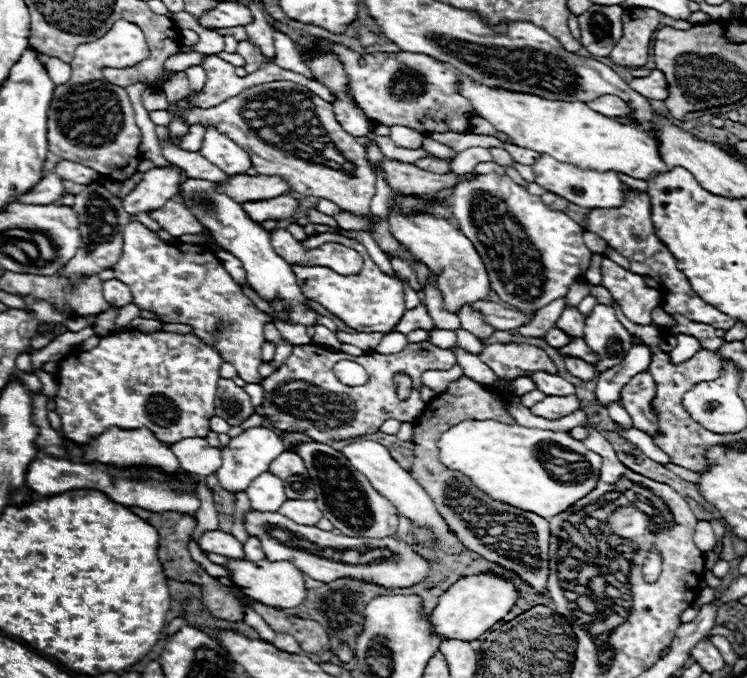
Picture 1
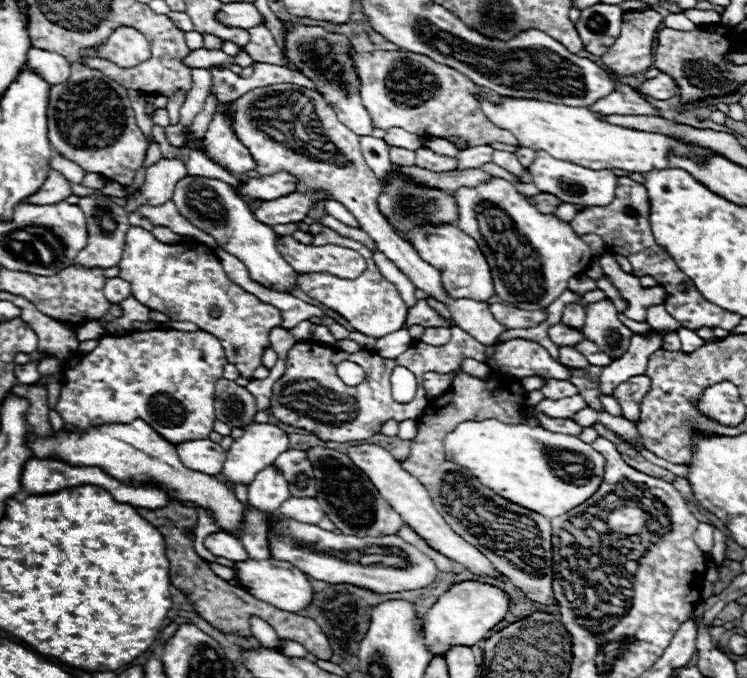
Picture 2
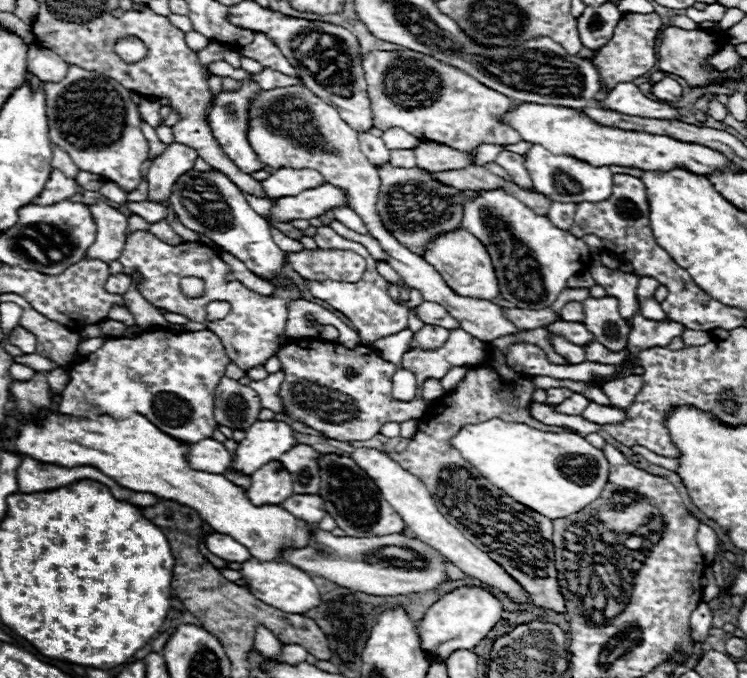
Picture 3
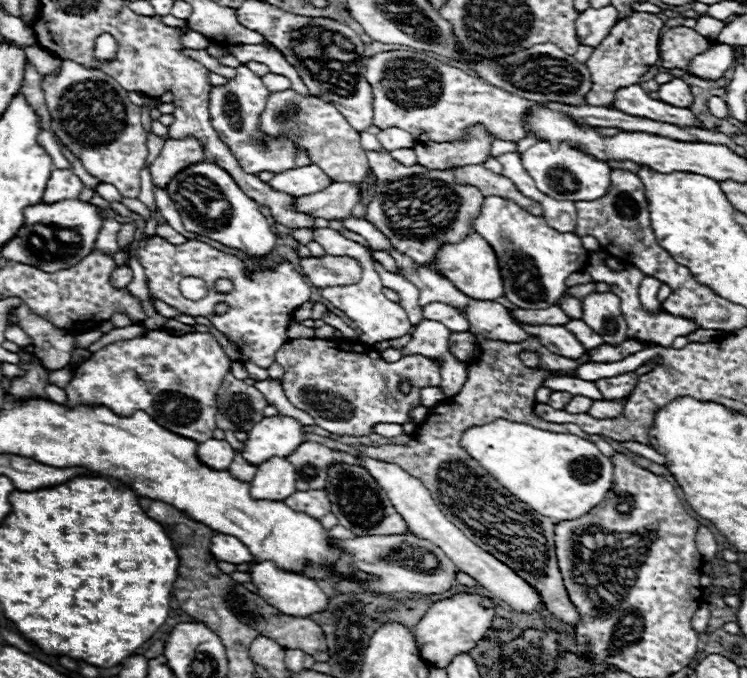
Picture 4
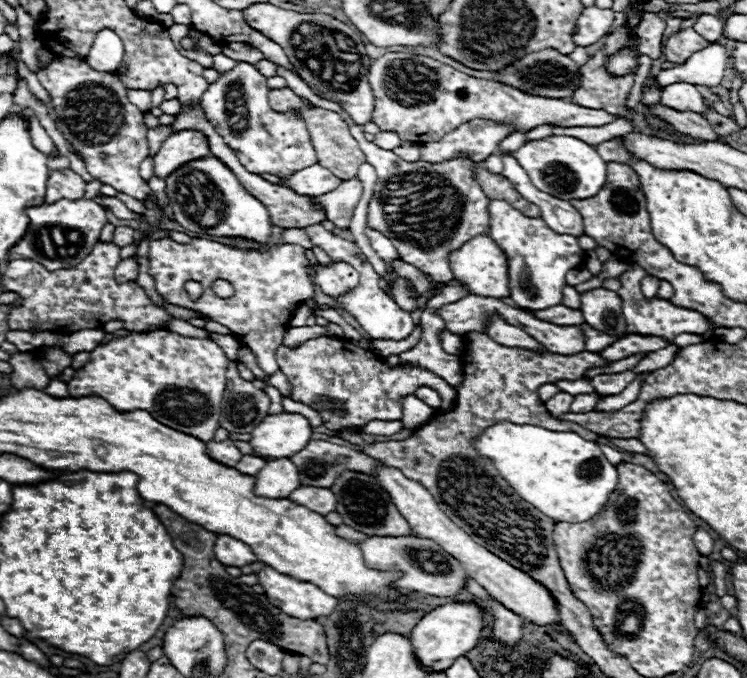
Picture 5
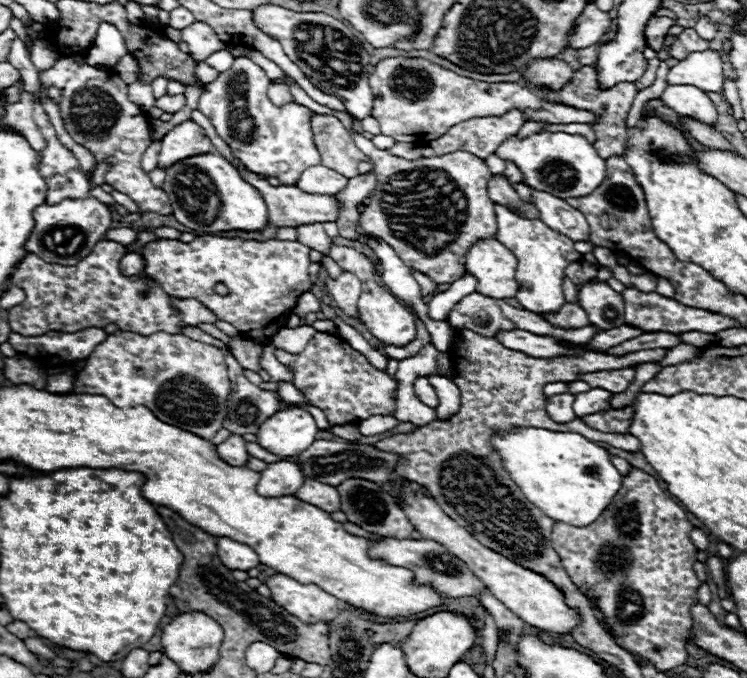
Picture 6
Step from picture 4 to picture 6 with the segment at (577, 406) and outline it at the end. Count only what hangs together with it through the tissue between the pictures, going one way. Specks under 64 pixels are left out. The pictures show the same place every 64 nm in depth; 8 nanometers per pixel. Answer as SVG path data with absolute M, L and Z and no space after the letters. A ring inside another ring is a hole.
M592 388L590 392L584 392L584 394L576 396L576 400L574 400L574 414L576 416L586 416L586 414L610 410L610 406L608 406L608 398L610 396L612 394L602 390L602 388Z

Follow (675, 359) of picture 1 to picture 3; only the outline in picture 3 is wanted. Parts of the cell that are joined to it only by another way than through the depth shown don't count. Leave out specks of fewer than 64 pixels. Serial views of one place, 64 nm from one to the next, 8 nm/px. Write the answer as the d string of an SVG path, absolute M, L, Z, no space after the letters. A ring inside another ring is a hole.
M688 330L684 332L684 336L680 336L684 346L690 348L690 346L698 346L698 344L708 344L712 340L712 334L710 332L698 332L698 330Z

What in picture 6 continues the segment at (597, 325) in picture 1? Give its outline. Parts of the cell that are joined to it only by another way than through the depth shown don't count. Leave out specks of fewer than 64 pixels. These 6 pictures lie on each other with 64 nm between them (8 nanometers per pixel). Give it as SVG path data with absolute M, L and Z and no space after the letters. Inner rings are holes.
M606 282L582 284L578 290L578 304L588 312L590 324L600 330L624 324L624 300Z

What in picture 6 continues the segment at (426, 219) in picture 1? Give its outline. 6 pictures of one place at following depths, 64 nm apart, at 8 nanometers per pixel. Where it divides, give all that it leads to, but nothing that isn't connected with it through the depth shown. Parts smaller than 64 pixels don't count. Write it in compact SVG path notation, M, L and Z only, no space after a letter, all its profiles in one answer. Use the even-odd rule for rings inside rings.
M478 240L464 254L464 272L476 278L476 292L492 298L516 296L516 258L500 242Z

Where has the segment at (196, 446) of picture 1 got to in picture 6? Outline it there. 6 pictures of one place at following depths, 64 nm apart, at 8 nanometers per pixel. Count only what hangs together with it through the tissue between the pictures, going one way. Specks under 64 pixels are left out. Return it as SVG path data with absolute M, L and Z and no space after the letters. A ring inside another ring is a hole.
M230 436L228 440L224 440L222 444L216 444L216 452L220 452L220 458L226 460L226 464L232 466L244 466L248 452L246 452L246 442L240 436Z

